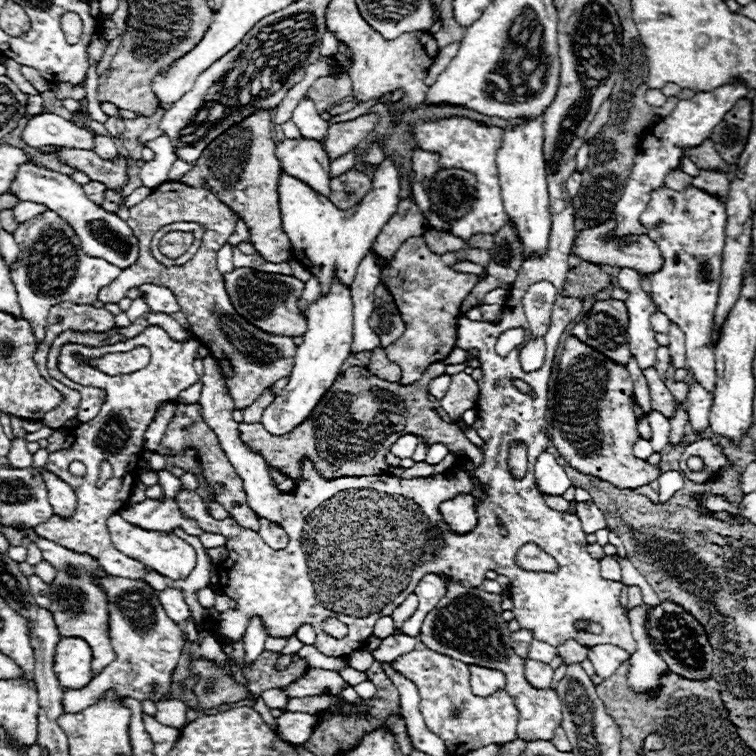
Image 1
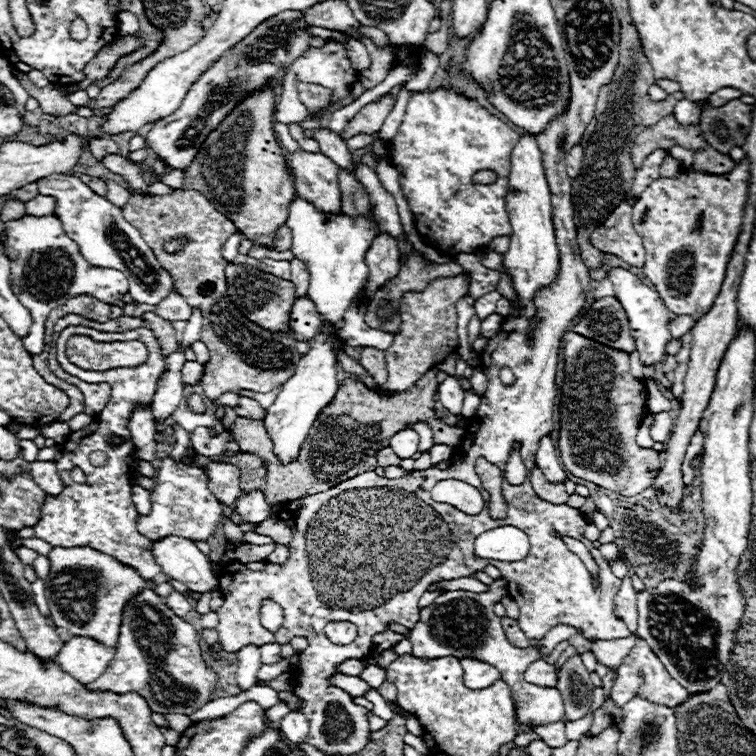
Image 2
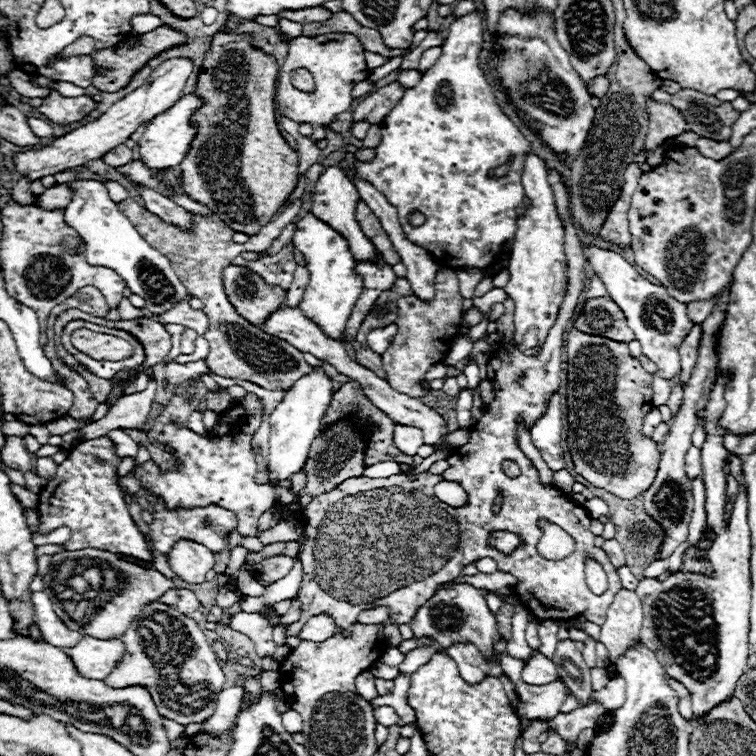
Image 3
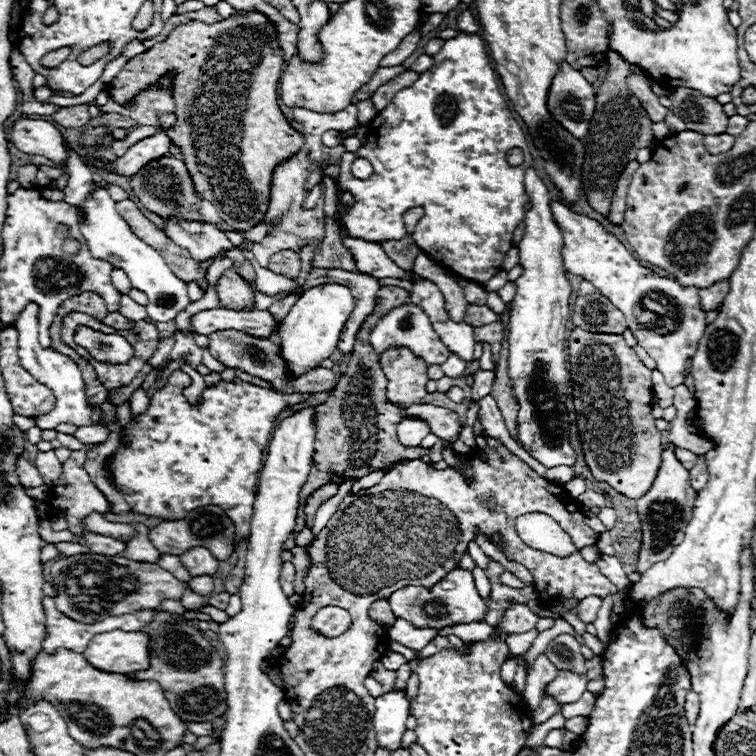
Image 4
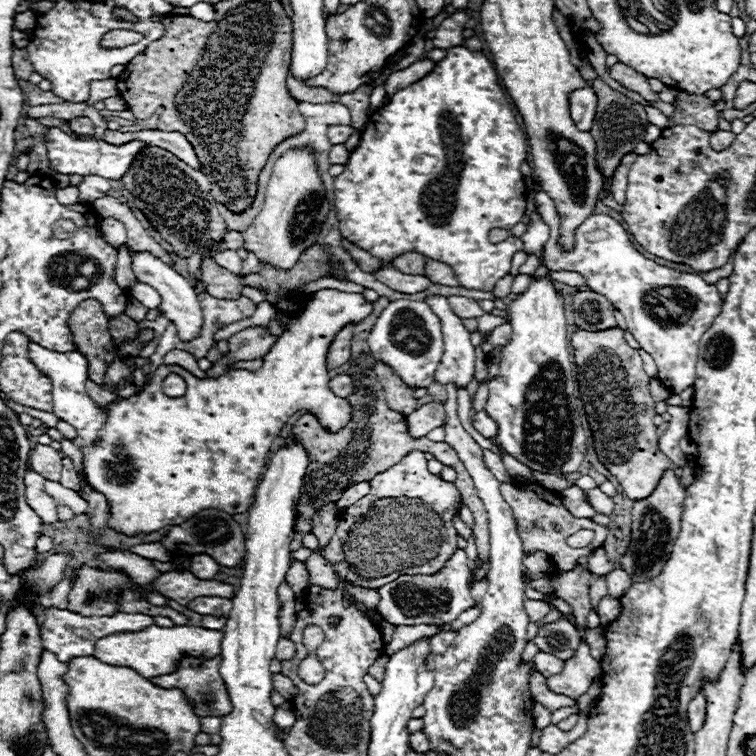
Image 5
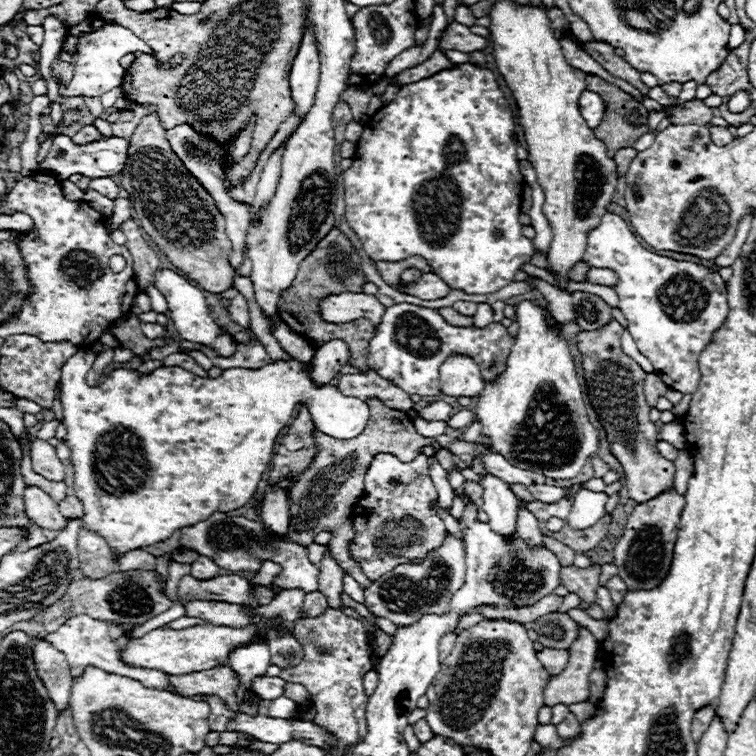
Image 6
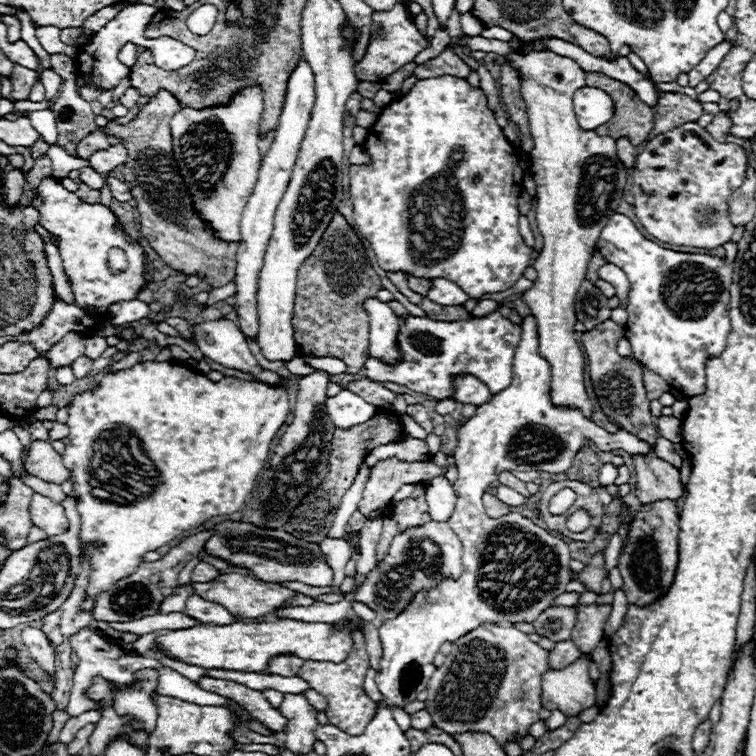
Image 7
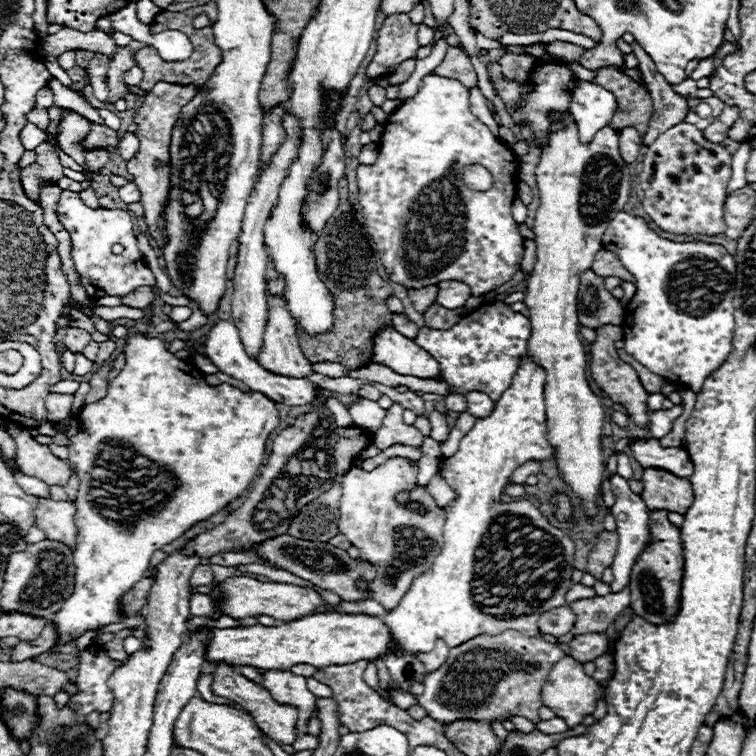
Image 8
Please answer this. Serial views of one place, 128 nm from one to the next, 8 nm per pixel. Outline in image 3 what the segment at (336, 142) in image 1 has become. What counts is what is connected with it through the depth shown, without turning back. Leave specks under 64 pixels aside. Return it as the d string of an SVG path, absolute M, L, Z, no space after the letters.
M395 80L390 82L388 86L376 90L374 94L370 94L366 100L362 100L352 116L354 122L370 122L370 124L380 124L384 120L384 116L390 114L390 110L396 106L400 98L404 94L404 89Z

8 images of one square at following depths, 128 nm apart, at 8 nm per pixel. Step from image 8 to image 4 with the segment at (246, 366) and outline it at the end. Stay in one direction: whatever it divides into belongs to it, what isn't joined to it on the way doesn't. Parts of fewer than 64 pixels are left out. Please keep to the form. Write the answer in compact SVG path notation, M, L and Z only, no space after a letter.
M98 186L94 188L92 196L88 196L82 204L76 206L80 214L80 232L88 242L88 250L92 258L108 260L114 268L120 268L132 282L132 286L148 296L148 318L156 322L170 322L176 314L180 314L188 304L188 284L182 282L166 264L166 260L148 244L144 244L128 226L128 222L114 210L114 200L110 198L108 190Z

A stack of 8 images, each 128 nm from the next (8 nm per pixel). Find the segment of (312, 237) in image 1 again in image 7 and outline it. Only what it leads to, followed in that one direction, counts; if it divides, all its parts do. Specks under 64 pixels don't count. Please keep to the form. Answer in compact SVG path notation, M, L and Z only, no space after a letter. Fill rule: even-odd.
M366 298L362 302L366 314L370 314L370 356L384 358L386 362L396 360L396 334L398 334L398 320L392 308L378 298ZM80 356L80 358L76 358L76 362L72 362L74 378L76 378L76 380L78 380L78 378L84 378L84 376L86 376L86 372L90 372L92 362L94 362L94 360L90 360L88 356ZM142 362L136 364L128 370L118 370L118 372L108 372L102 382L98 384L96 390L84 390L76 394L68 406L68 428L70 428L70 442L66 444L66 452L62 454L64 466L70 470L70 480L74 484L74 496L78 500L78 512L82 516L82 530L80 530L80 540L82 542L102 542L98 550L88 550L88 558L94 562L94 572L90 578L90 588L88 588L88 598L84 600L84 608L92 608L92 596L96 596L102 590L108 590L108 586L122 576L130 574L142 564L142 556L150 550L156 550L170 540L174 540L178 534L192 530L200 526L202 522L210 520L212 516L222 516L222 514L232 514L238 512L246 506L250 492L256 486L256 476L266 464L268 452L270 452L270 442L274 440L276 432L280 426L286 422L290 414L290 398L288 398L288 388L286 386L270 386L266 382L258 380L240 380L234 376L224 376L220 382L208 380L204 374L198 374L190 370L188 366L180 366L174 362ZM342 390L336 396L326 398L324 406L326 406L326 414L330 416L334 428L340 428L340 430L350 430L352 426L364 424L376 412L374 406L366 404L362 398L354 396L348 390ZM144 454L152 462L144 462Z

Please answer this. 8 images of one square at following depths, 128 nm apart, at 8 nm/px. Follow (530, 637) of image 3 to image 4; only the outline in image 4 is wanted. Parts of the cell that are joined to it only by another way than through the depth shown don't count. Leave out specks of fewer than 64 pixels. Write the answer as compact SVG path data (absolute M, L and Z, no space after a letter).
M514 604L510 610L506 610L504 618L500 620L498 628L510 634L524 634L530 632L532 628L536 628L538 616L524 604Z

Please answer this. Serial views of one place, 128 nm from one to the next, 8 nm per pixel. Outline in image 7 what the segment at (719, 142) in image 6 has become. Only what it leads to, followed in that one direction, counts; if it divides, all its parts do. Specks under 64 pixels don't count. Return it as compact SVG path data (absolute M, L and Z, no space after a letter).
M716 114L714 116L714 120L708 124L708 132L712 134L712 138L714 140L718 140L718 142L726 142L726 136L728 136L728 132L730 132L730 126L732 126L732 122L730 122L730 118L726 116L726 114Z

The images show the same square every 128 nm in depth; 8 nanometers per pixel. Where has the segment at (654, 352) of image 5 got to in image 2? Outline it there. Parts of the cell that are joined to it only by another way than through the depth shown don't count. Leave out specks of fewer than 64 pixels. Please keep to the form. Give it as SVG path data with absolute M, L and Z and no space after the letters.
M610 268L608 278L614 284L616 298L620 300L620 304L624 306L624 310L628 314L632 338L636 342L636 350L640 354L642 366L650 366L650 364L662 360L662 356L666 354L666 344L668 344L668 340L672 340L672 336L668 334L666 324L668 324L670 318L676 318L676 314L668 312L666 306L664 306L664 302L662 302L662 298L654 290L650 290L648 286L644 286L632 272L628 272L624 268Z

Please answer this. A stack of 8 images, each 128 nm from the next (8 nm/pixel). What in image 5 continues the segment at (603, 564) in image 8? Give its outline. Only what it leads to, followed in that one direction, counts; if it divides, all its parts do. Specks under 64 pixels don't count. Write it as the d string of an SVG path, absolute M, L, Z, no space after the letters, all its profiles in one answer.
M576 568L568 574L554 574L552 576L554 594L570 604L572 614L576 618L576 624L580 628L586 626L586 616L592 610L590 596L588 596L590 582L592 582L592 574L582 570L582 568Z

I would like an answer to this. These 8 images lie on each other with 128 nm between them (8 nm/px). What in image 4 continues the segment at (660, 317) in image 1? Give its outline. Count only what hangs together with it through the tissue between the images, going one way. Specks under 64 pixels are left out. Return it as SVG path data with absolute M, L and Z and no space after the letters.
M728 280L716 282L716 286L710 286L708 290L702 290L700 292L700 306L702 306L702 310L710 312L710 310L720 308L720 304L722 304L726 294L728 294Z

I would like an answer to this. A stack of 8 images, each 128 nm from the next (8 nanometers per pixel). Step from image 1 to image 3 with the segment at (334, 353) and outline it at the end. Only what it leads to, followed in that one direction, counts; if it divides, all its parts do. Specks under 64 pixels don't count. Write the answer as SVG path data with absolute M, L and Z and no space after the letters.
M312 366L310 374L302 376L282 398L282 402L274 408L269 416L270 439L268 466L270 466L270 482L276 478L290 478L300 472L308 458L308 450L312 440L322 428L322 418L332 400L332 378L324 372L322 366Z

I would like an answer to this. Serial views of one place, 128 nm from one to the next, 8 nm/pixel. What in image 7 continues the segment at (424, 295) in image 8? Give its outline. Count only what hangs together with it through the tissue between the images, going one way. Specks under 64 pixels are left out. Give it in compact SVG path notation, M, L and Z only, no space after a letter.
M406 276L408 278L408 286L412 292L418 292L418 294L426 294L430 290L430 280L426 278L416 278L416 276Z

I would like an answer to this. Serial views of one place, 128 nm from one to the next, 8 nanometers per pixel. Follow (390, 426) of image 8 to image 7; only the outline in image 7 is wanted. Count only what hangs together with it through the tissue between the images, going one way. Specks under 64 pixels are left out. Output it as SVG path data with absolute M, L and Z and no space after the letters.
M404 438L404 442L390 442L388 446L378 446L376 450L372 450L372 454L368 454L366 458L366 466L368 470L372 470L372 466L380 460L386 458L398 458L398 460L406 460L406 462L424 462L430 460L430 452L426 442L416 440L416 438Z

